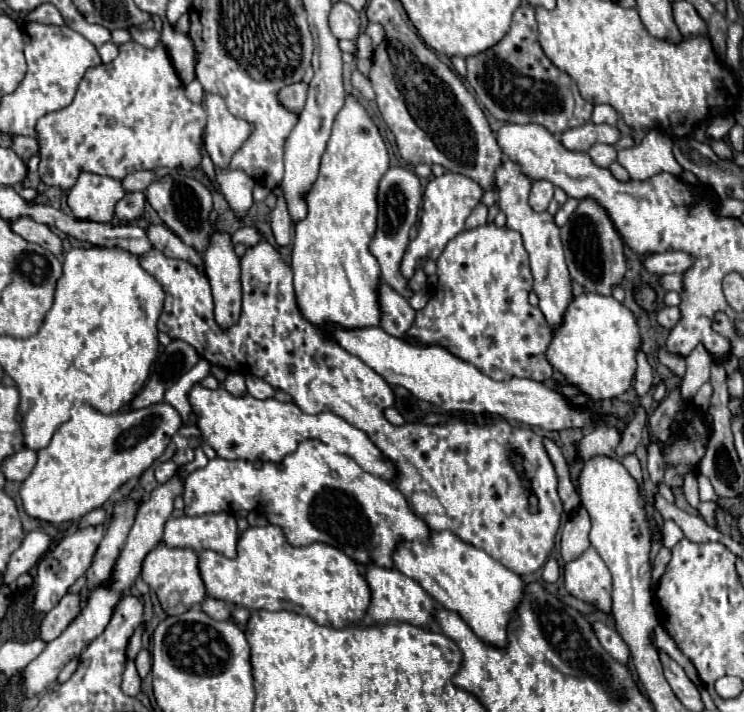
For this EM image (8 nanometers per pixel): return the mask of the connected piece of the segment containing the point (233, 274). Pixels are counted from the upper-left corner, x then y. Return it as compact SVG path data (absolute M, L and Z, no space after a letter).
M229 233L211 235L211 245L203 251L203 267L213 289L217 323L221 327L235 325L241 313L241 271Z

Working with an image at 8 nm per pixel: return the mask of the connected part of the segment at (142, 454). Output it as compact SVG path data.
M169 403L111 415L83 407L55 431L45 449L37 451L37 463L19 489L25 513L59 525L101 507L121 485L151 467L181 425L181 415Z

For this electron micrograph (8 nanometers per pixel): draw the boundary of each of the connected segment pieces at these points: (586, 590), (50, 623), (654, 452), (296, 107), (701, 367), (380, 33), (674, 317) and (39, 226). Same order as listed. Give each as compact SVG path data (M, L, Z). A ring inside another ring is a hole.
M589 547L581 557L565 563L565 589L597 607L603 613L611 613L611 573L595 547Z
M65 595L59 601L59 605L55 605L45 615L45 619L41 623L41 635L39 635L39 639L45 641L45 643L57 639L67 629L67 625L77 617L79 607L81 607L81 597L79 595Z
M651 441L649 447L647 447L647 471L649 471L649 477L653 483L659 483L663 481L663 471L665 471L665 465L663 465L663 455L661 455L661 447L657 441Z
M293 83L293 85L287 85L279 91L279 101L289 107L291 111L299 113L305 105L305 99L307 99L307 89L309 85L307 83Z
M699 343L687 357L687 373L681 381L681 399L691 401L699 387L709 381L709 367L711 367L711 355L709 351Z
M369 23L365 27L365 33L373 39L373 47L377 47L385 39L385 31L383 31L383 27L379 23Z
M663 307L657 311L657 321L665 329L671 329L679 321L679 317L681 317L681 311L677 307Z
M21 217L17 221L11 221L11 229L15 233L19 233L23 239L31 241L31 243L37 243L41 247L45 247L47 251L55 253L55 255L61 255L63 253L63 243L61 243L61 237L55 235L47 225L43 223L37 223L29 217Z

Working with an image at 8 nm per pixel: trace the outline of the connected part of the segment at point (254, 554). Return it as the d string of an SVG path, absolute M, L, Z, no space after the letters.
M277 525L245 529L239 535L237 557L233 559L221 557L215 551L201 551L199 573L207 595L213 599L247 609L291 609L311 617L319 625L331 625L335 629L347 623L359 623L371 601L365 577L341 549L327 543L293 547Z

